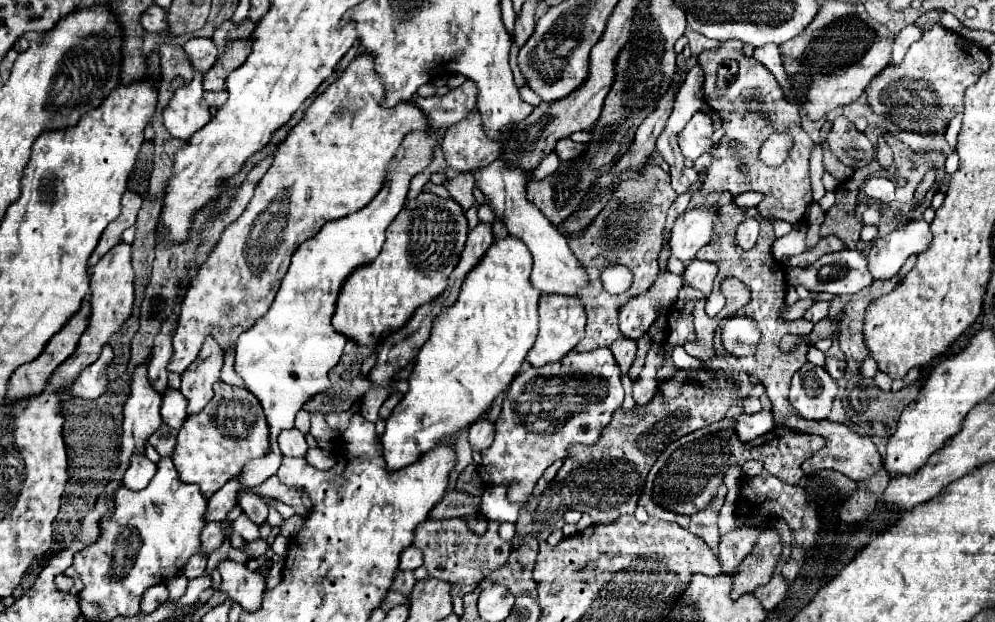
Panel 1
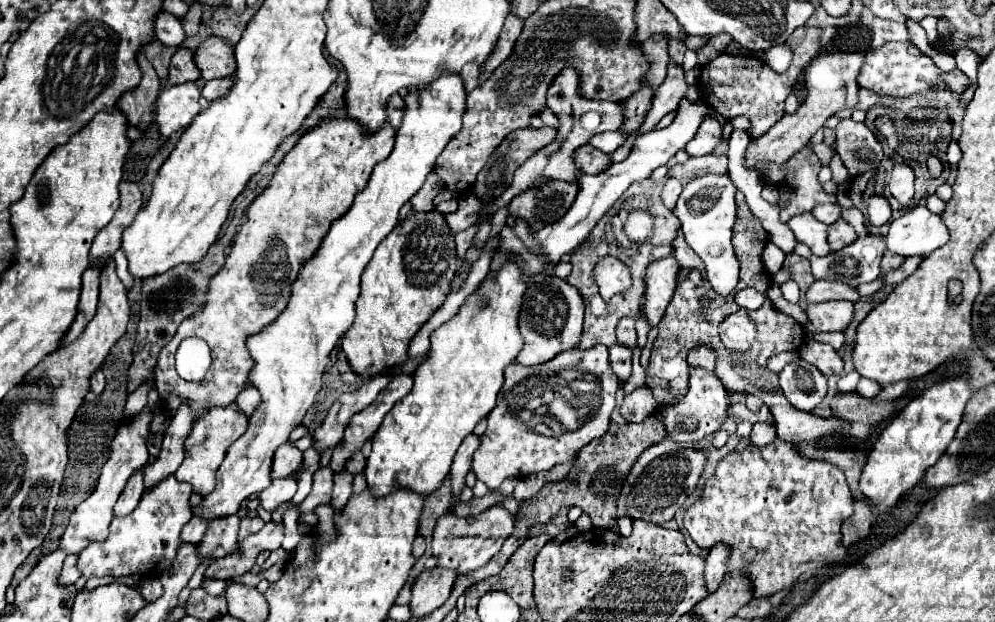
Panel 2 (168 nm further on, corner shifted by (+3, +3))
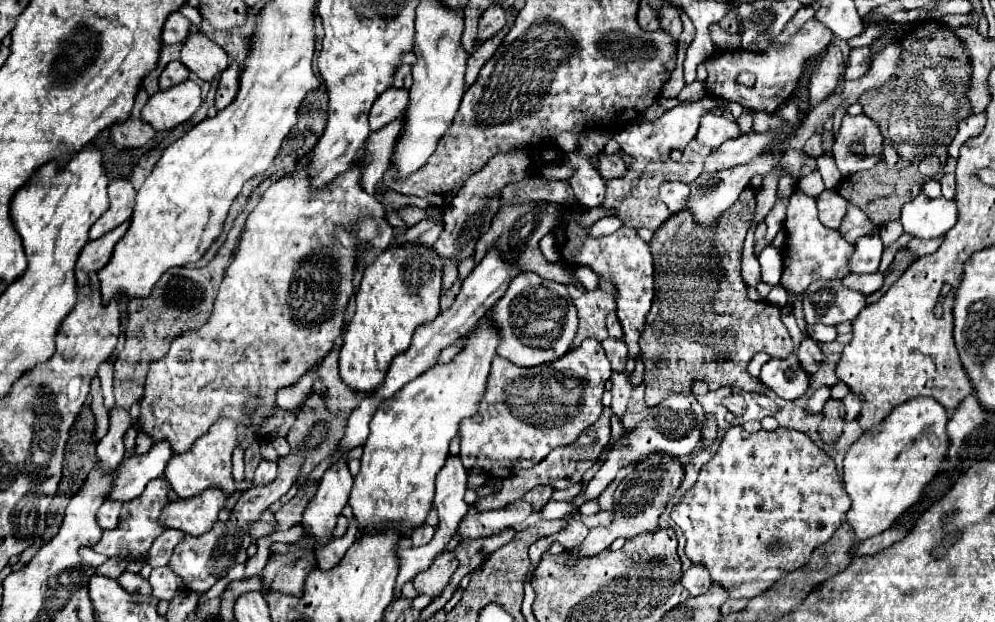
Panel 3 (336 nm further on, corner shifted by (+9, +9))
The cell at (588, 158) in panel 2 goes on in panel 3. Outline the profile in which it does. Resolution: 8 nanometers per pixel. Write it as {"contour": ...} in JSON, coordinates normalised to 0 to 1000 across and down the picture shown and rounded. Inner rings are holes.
{"contour":[[[600,246],[600,275],[610,291],[610,288],[616,288],[616,285],[626,285],[630,268],[628,268],[628,262],[622,249]]]}

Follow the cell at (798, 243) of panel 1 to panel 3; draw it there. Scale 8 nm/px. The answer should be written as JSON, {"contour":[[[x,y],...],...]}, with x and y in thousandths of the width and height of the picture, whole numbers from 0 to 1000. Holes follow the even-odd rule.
{"contour":[[[771,394],[765,407],[763,407],[763,423],[765,423],[765,452],[771,452],[775,458],[781,458],[785,449],[785,407]]]}

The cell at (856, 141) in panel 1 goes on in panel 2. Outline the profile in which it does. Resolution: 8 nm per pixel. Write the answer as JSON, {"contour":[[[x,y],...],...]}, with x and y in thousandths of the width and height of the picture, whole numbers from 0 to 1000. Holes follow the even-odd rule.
{"contour":[[[847,191],[841,201],[839,240],[855,285],[881,272],[887,256],[885,227],[871,207],[869,198],[859,198],[857,191]]]}

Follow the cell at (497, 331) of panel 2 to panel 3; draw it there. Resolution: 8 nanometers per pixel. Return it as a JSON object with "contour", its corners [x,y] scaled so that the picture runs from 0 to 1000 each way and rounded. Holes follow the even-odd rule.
{"contour":[[[487,506],[475,532],[463,542],[463,548],[465,548],[463,564],[451,584],[435,587],[423,606],[419,606],[417,613],[409,616],[403,629],[399,629],[395,641],[383,648],[383,654],[375,667],[373,696],[365,719],[367,725],[363,735],[363,754],[357,767],[357,780],[351,799],[355,828],[359,831],[361,844],[367,854],[397,850],[395,844],[385,844],[385,841],[401,838],[407,844],[407,850],[399,850],[399,854],[407,857],[421,847],[429,834],[437,796],[437,764],[443,757],[443,751],[451,735],[451,712],[461,696],[461,680],[469,670],[475,670],[479,664],[479,654],[483,651],[493,580],[499,571],[499,558],[504,551],[504,535],[499,532],[499,523],[495,519],[493,506]]]}

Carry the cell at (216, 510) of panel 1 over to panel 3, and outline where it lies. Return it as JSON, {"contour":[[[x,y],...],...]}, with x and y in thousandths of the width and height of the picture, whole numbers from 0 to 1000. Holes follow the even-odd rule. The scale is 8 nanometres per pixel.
{"contour":[[[166,850],[164,860],[160,860],[160,867],[152,876],[150,883],[150,908],[152,912],[164,912],[170,905],[174,879],[186,863],[184,854],[174,854],[174,850]]]}

